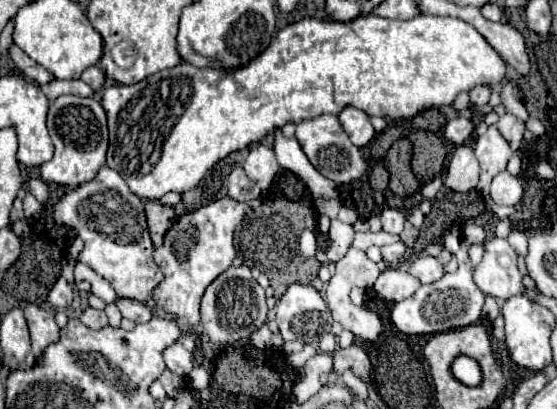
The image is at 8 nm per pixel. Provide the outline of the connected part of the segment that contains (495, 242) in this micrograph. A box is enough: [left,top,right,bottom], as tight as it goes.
[473,239,523,301]

